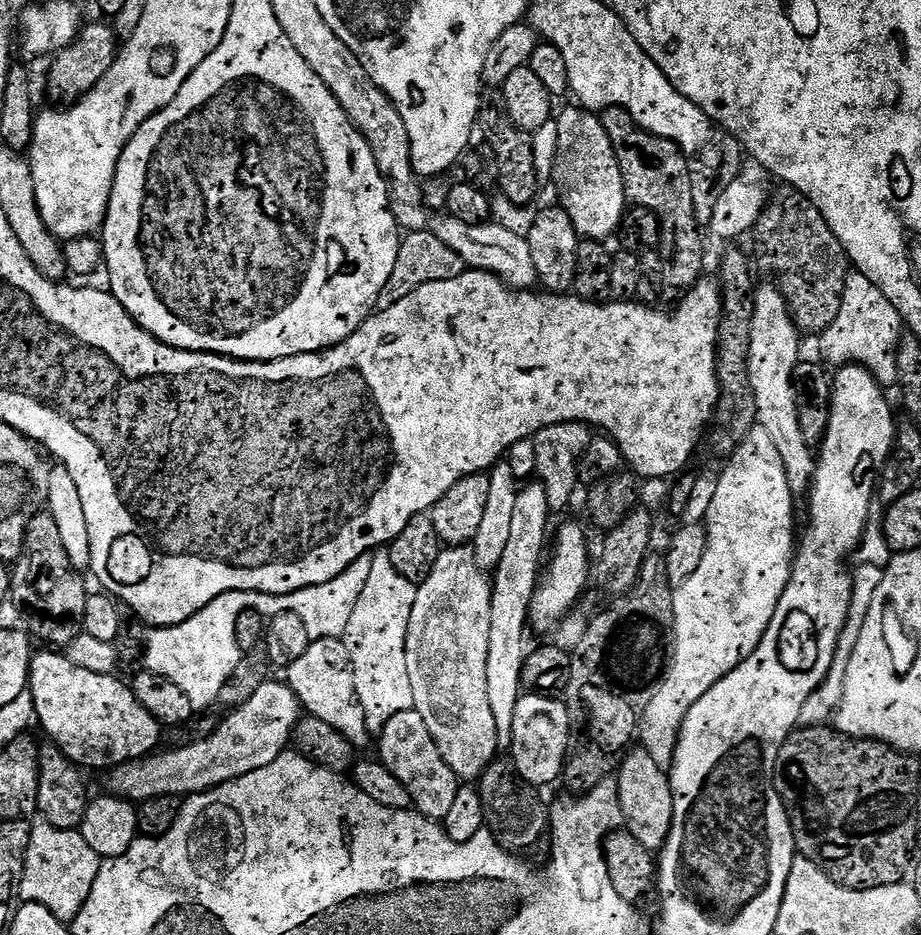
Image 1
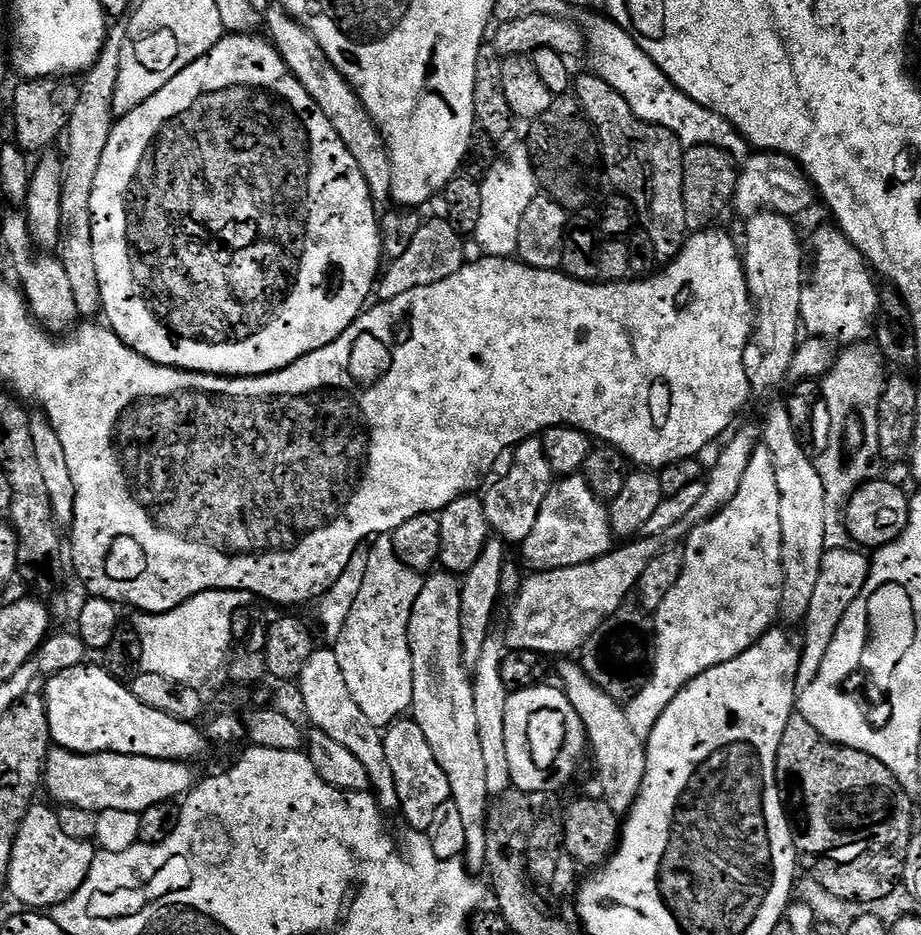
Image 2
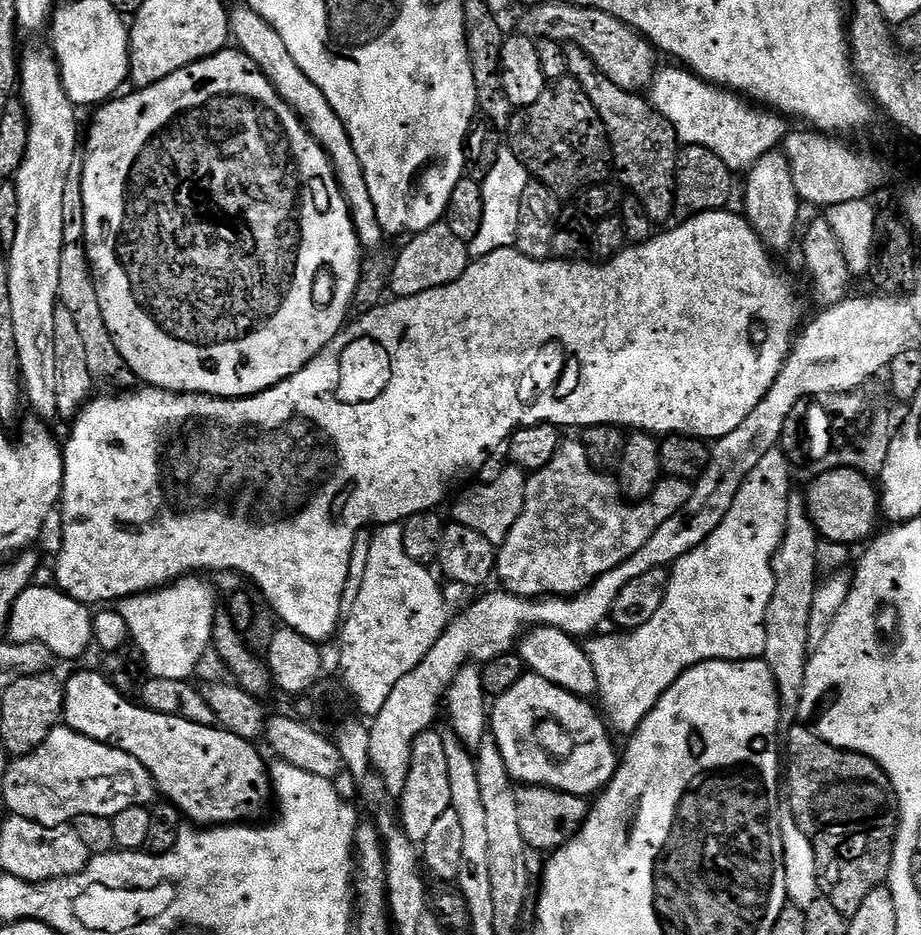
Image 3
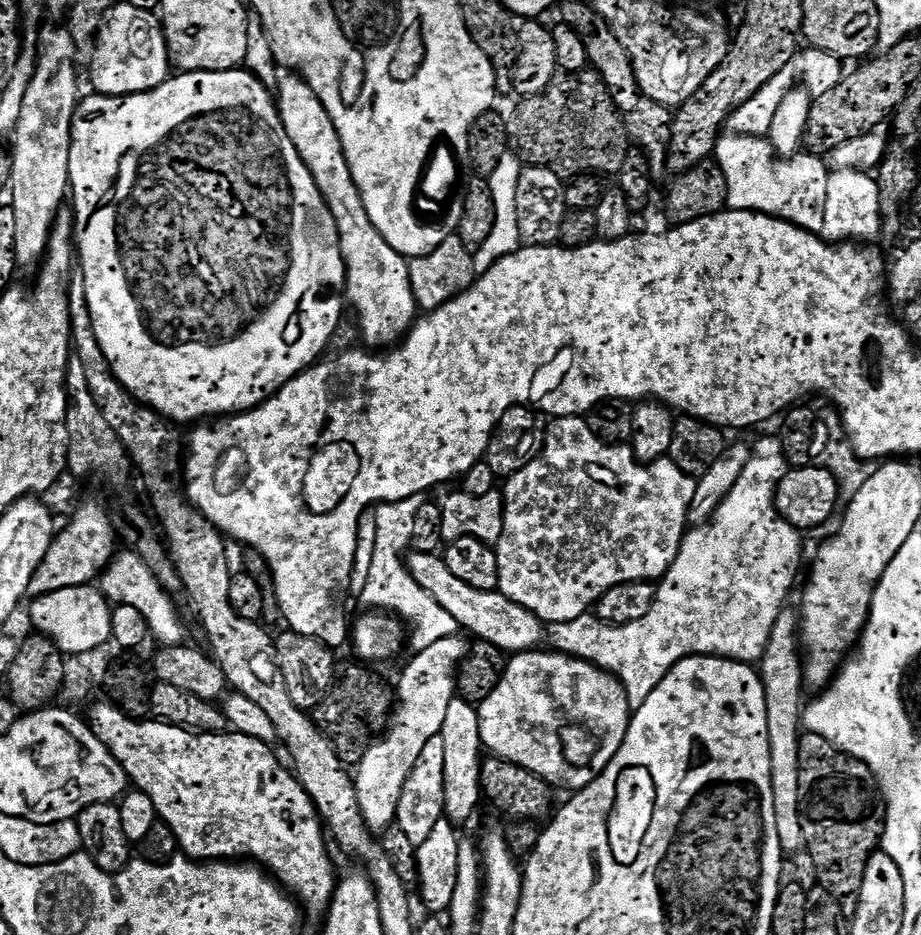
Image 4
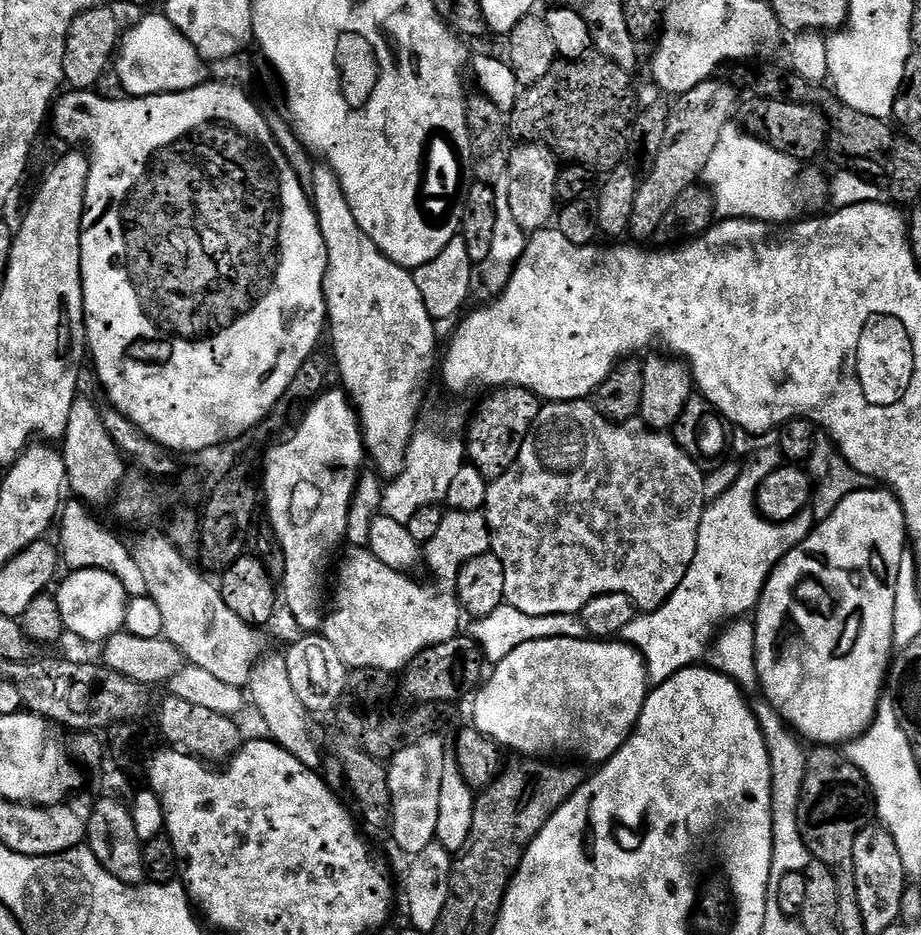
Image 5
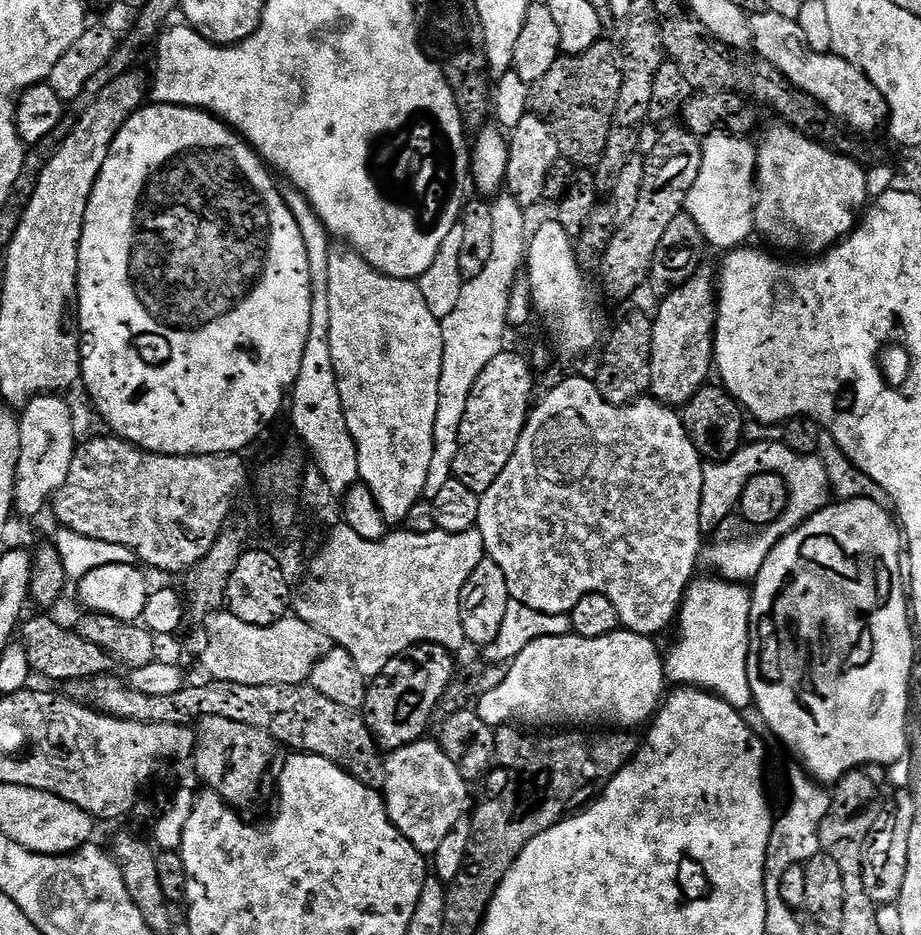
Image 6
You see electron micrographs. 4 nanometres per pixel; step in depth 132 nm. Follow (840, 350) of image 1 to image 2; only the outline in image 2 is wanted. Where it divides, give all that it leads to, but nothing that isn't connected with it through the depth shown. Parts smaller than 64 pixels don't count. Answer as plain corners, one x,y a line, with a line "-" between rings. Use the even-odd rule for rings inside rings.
828,224
822,225
812,236
816,269
813,272
811,269
810,279
802,290
800,322
809,337
829,342
841,340
841,345
849,346
873,335
880,312
880,292
876,288
877,277
863,254
840,227

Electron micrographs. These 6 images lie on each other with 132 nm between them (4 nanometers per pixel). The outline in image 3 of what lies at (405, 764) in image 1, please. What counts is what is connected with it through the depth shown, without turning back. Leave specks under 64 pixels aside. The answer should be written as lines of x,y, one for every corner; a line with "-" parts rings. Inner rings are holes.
429,730
418,734
412,747
412,757
410,758
410,774
406,778
406,786
398,797
398,815
404,825
404,832
417,846
423,845
424,840
429,836
430,830
446,814
446,810
452,807
450,798
450,769
446,766
446,746
443,735
436,730

